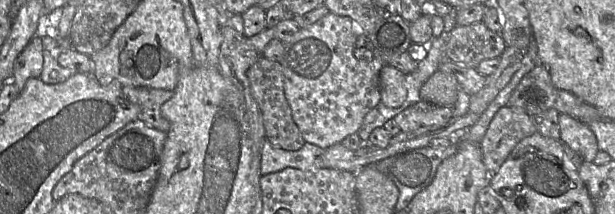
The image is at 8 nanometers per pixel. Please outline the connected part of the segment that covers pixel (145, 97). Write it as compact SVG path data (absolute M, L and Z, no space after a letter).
M123 87L126 99L139 107L138 119L149 127L168 132L170 123L161 114L161 106L173 96L173 90L148 87Z

